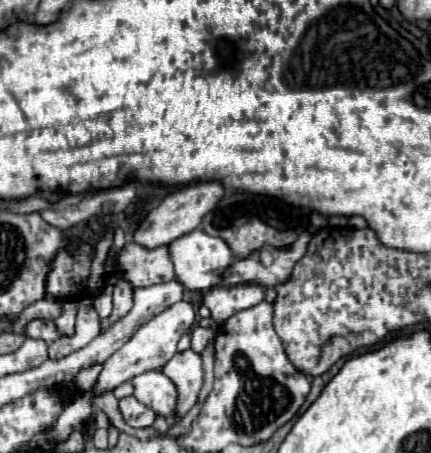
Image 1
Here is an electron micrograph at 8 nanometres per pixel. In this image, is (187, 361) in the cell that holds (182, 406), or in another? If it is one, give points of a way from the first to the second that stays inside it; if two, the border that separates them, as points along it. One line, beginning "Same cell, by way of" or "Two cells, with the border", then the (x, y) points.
Same cell, by way of (184, 384)

